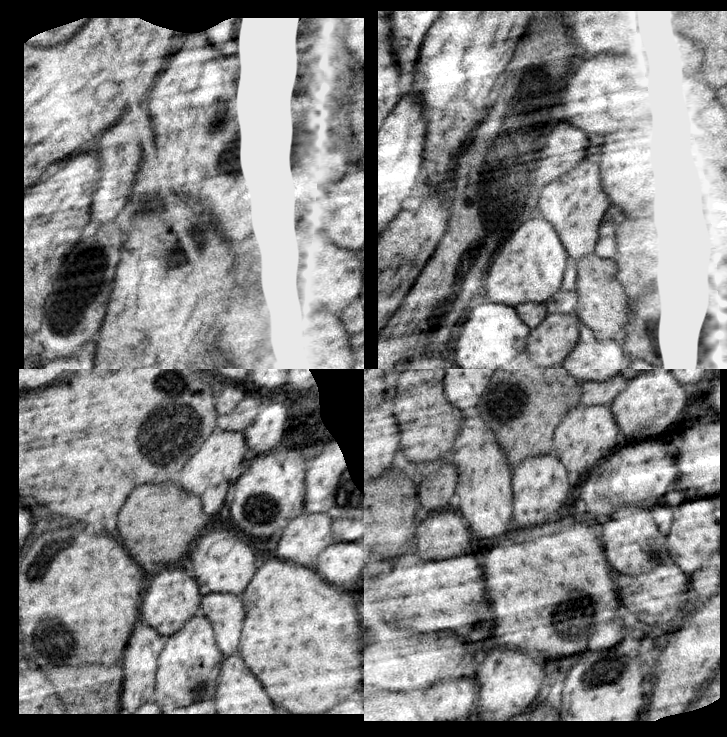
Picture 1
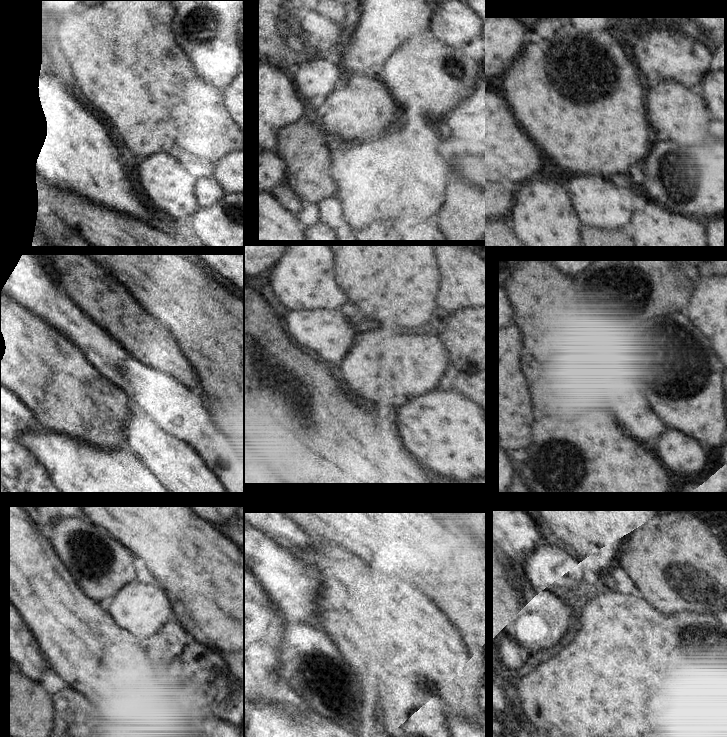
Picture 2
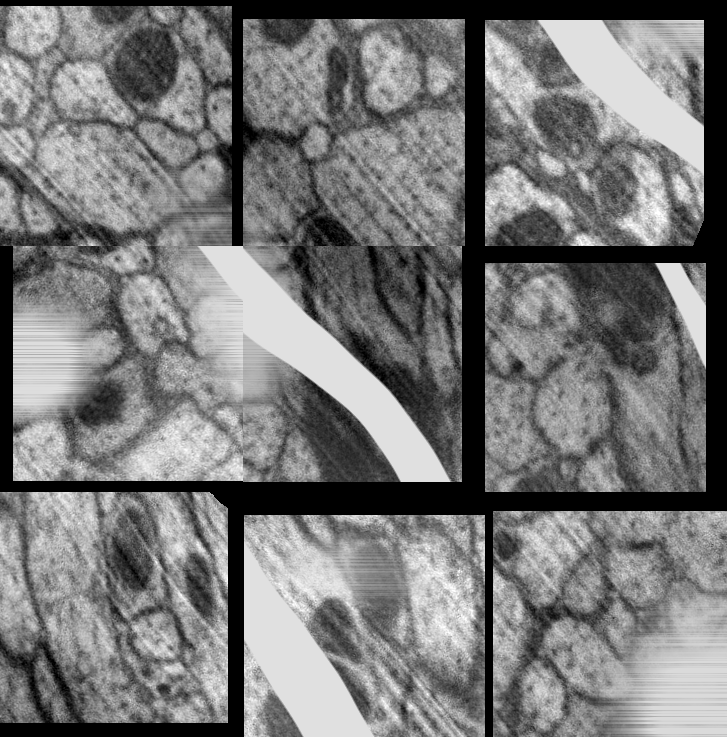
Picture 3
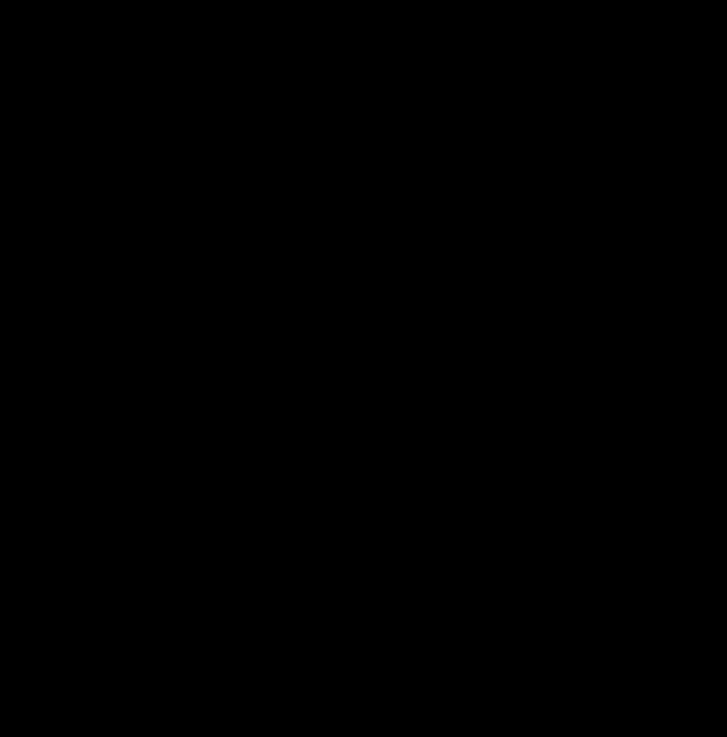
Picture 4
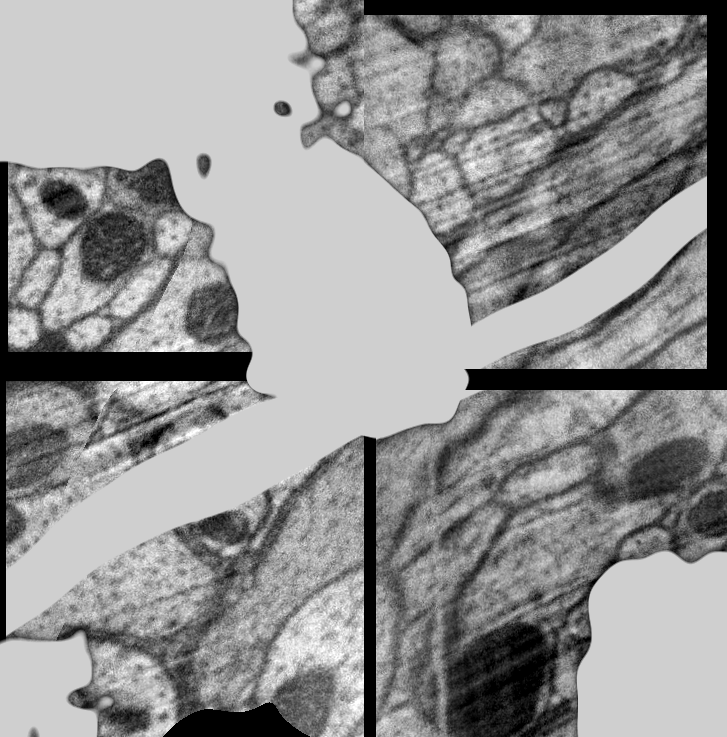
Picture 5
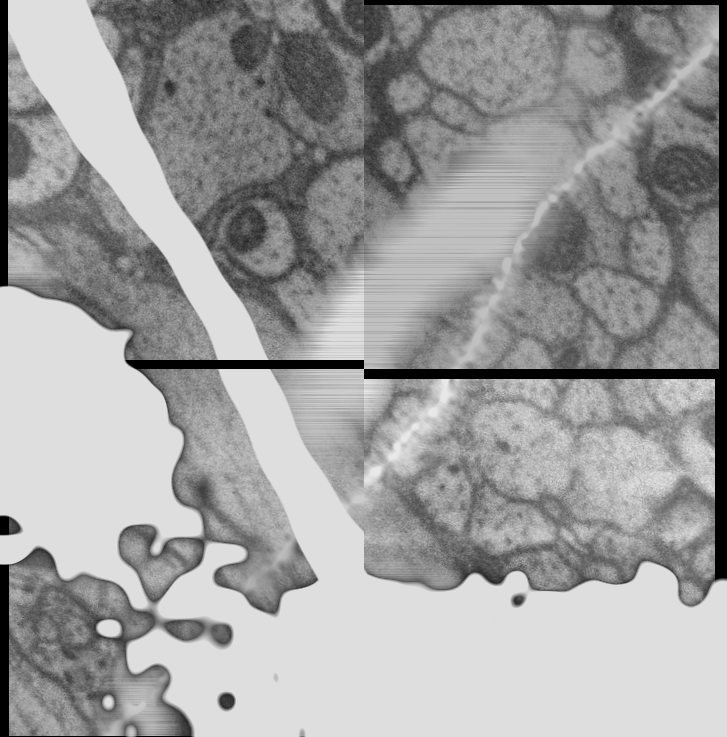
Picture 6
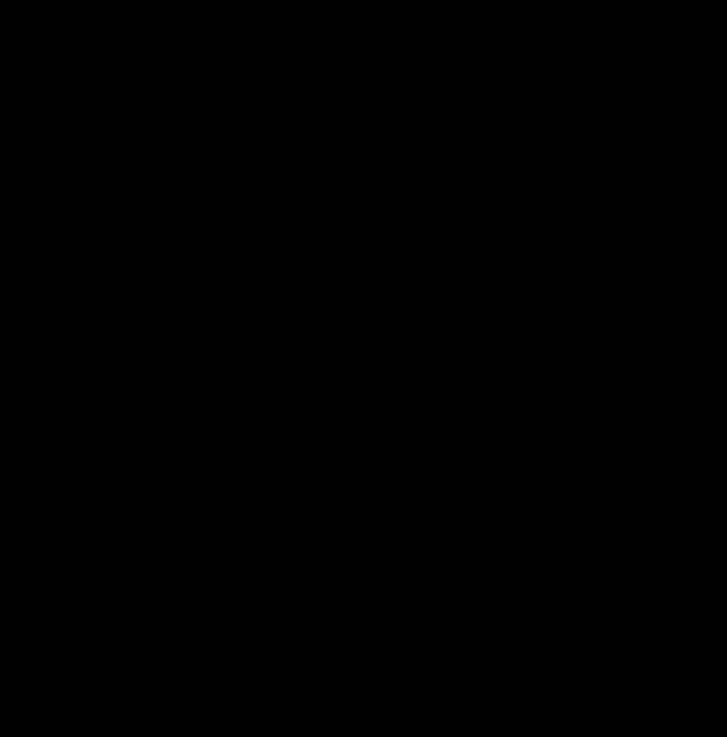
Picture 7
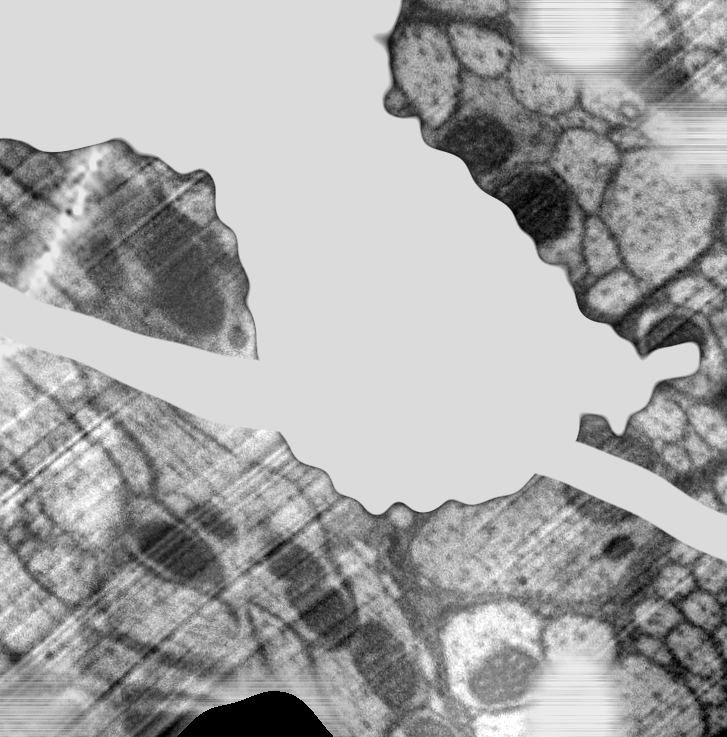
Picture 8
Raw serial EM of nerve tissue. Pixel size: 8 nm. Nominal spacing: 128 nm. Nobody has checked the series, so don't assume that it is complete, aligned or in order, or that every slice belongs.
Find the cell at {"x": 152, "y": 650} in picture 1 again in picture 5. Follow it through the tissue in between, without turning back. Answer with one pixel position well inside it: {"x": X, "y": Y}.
{"x": 146, "y": 284}

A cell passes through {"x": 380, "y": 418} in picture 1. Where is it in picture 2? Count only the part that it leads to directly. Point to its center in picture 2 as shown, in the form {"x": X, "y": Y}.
{"x": 464, "y": 281}

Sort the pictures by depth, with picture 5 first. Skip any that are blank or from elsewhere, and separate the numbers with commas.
5, 6, 2, 8, 3, 1

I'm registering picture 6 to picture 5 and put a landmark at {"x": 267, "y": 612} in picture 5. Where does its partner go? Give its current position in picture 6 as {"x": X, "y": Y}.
{"x": 114, "y": 283}

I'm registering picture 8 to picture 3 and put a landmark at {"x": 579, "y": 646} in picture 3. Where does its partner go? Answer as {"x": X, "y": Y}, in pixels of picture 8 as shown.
{"x": 413, "y": 64}

